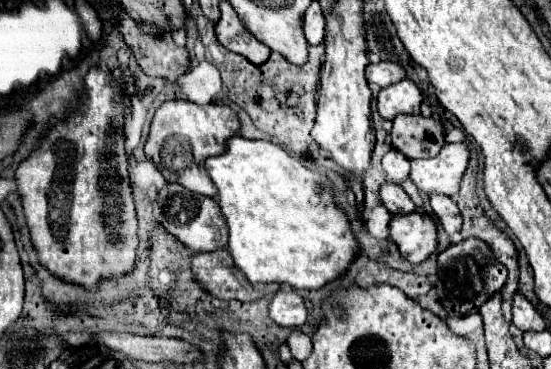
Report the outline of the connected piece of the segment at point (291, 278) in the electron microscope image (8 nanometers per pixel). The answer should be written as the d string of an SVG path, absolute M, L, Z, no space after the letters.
M242 136L228 138L224 154L208 158L204 168L218 190L216 202L228 228L228 250L234 264L250 282L278 282L290 284L296 290L318 290L346 272L358 246L352 238L346 214L332 202L326 176L310 172L274 142L246 140Z

